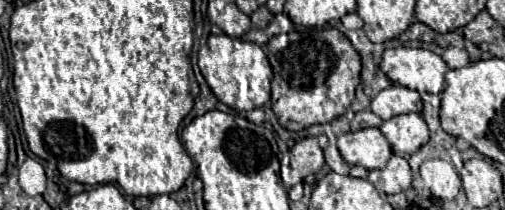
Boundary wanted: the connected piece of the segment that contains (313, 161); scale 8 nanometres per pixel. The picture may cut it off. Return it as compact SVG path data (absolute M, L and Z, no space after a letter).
M303 138L291 150L279 157L279 176L283 186L289 190L291 186L303 182L309 174L317 174L323 166L323 150L317 144L317 138Z

